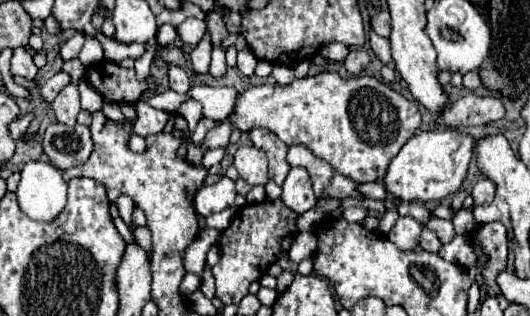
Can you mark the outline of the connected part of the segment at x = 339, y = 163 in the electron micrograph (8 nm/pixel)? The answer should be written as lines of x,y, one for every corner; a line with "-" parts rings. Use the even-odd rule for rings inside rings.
319,73
315,77
303,77
295,79
293,83
281,87
281,85
259,85
249,87
241,97
237,99
233,113
217,123
217,127
209,129
205,135
205,149
215,147
227,147
229,137
233,129
239,131
251,131
253,127
265,127
279,135
279,139
287,145
305,145
313,155
325,159
333,165
339,173
345,177
357,181
357,183
369,183
369,181
381,181
385,177
385,171
391,163
391,159
397,155
397,151
413,137
413,133
419,129
421,115
413,101
405,99
401,93
387,87
383,81
377,81
375,77
361,75
351,79
341,79
337,73
-
355,95
355,113
351,109
351,99

